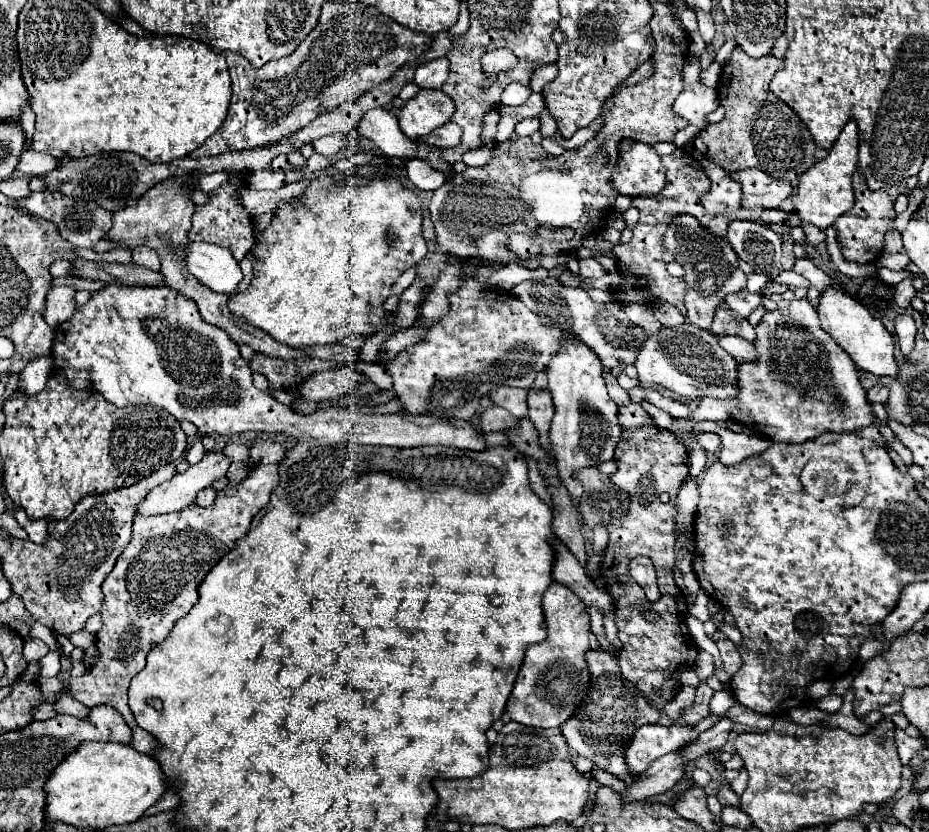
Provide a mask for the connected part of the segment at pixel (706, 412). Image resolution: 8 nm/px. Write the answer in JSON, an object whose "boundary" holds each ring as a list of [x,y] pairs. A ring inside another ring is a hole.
{"boundary":[[[806,297],[768,311],[754,329],[758,359],[738,363],[736,397],[702,397],[696,411],[690,413],[694,421],[732,419],[754,433],[766,435],[770,441],[782,443],[802,443],[826,431],[858,431],[876,425],[876,413],[860,385],[854,361],[820,327],[818,313]]]}

